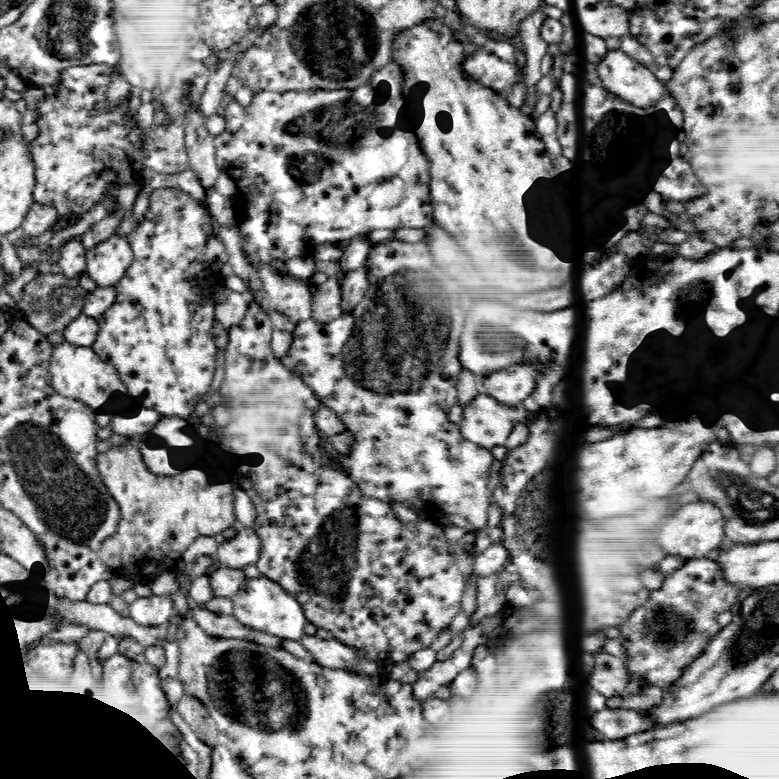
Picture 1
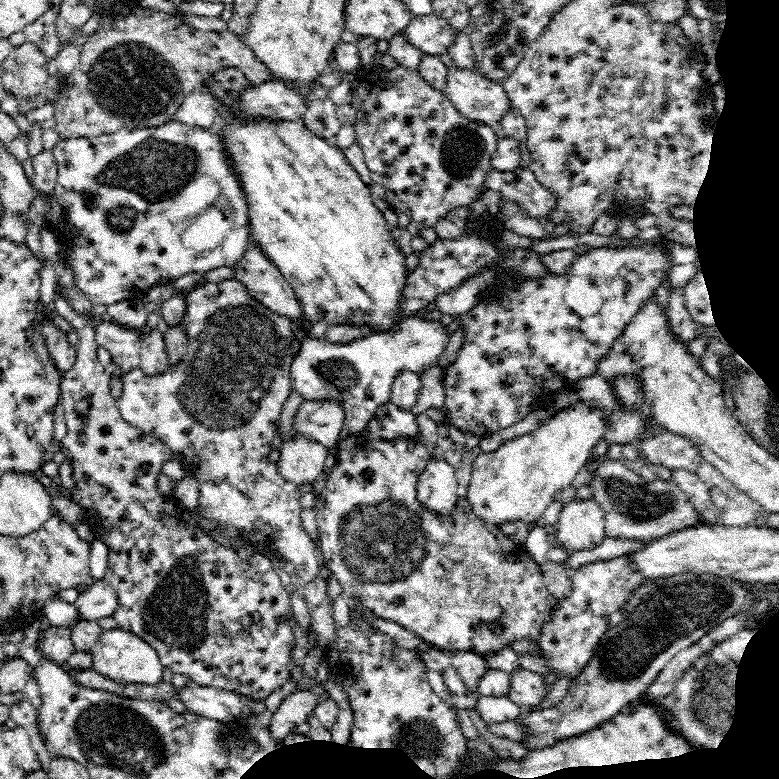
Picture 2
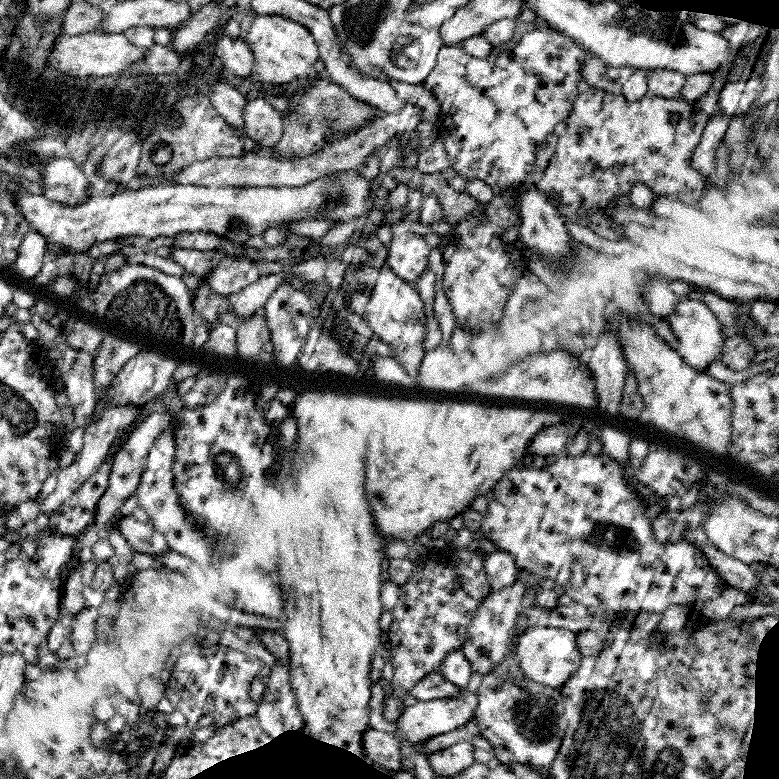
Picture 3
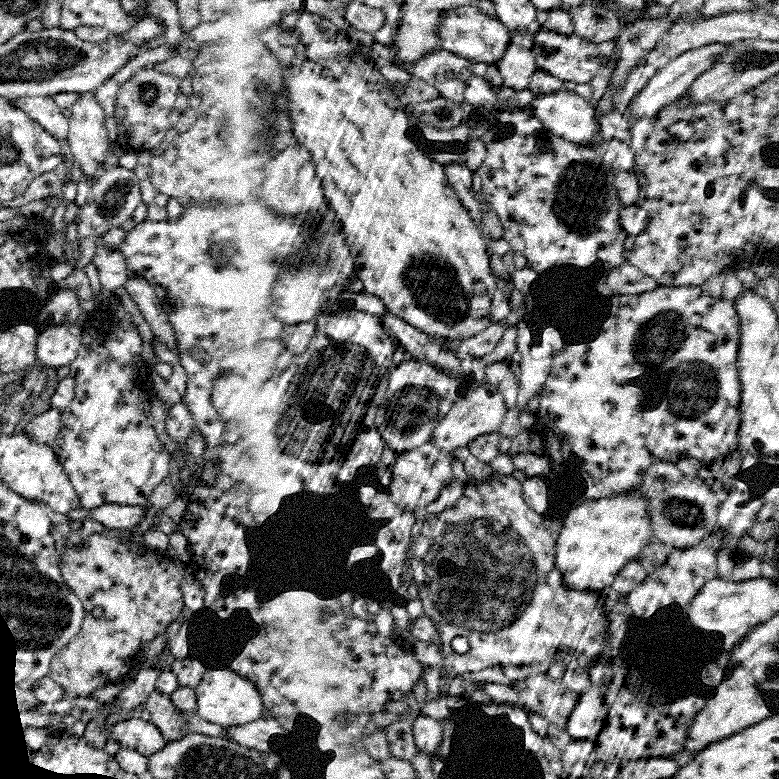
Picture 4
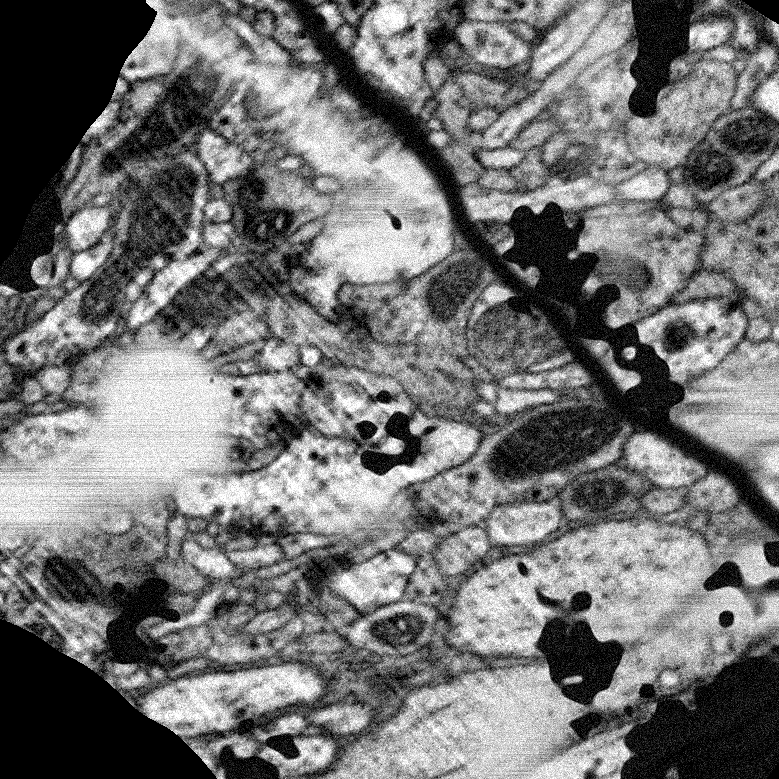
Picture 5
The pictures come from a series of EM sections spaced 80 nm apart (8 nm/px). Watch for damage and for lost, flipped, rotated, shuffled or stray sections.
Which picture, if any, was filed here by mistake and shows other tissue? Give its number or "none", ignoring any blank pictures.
5

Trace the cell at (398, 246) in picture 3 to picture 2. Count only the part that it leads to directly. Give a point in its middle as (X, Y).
(302, 460)

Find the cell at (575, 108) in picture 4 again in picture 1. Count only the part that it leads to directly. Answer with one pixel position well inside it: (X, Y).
(626, 78)

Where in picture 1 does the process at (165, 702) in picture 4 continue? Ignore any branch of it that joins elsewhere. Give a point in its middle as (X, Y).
(216, 626)

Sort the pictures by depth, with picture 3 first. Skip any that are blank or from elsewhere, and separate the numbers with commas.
3, 2, 1, 4

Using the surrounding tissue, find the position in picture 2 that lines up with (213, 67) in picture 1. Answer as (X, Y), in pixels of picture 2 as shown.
(22, 124)

